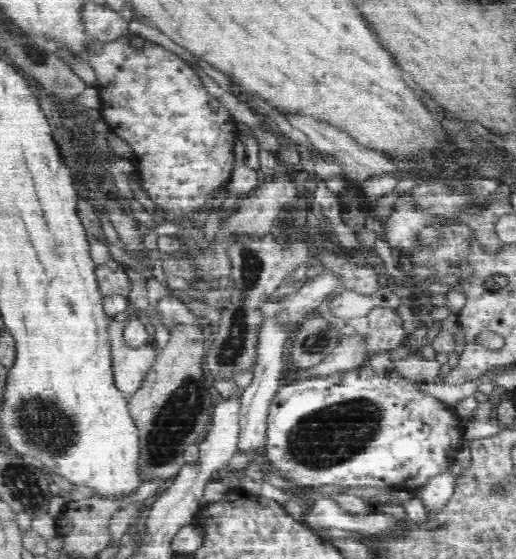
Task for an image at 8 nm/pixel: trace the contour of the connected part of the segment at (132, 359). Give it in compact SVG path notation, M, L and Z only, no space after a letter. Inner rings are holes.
M110 319L107 327L113 382L120 390L133 394L143 383L150 362L156 356L151 339L142 345L129 345L124 338L125 322Z

